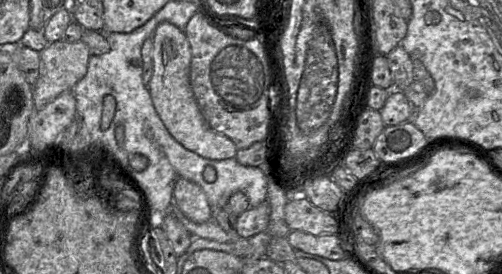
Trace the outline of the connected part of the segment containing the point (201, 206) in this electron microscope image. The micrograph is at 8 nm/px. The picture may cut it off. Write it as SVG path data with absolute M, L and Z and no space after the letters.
M178 178L174 183L175 205L191 221L204 223L211 219L211 206L203 189L193 181Z

